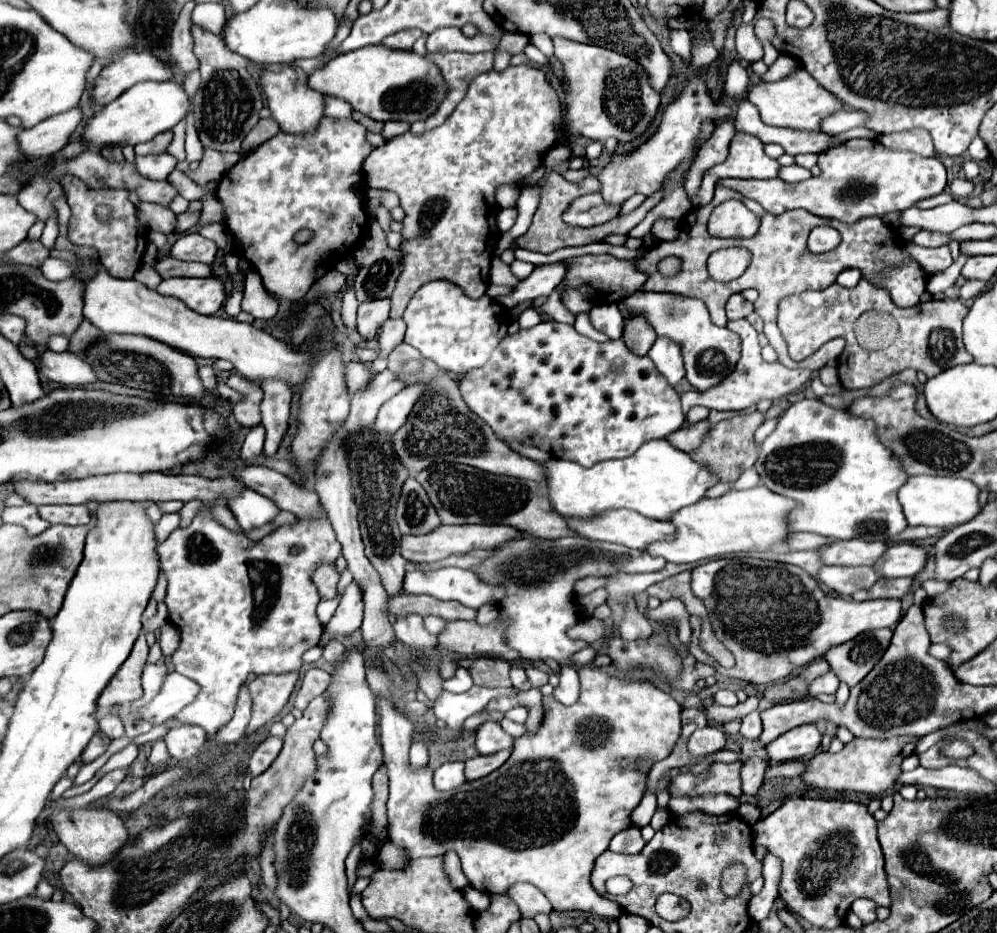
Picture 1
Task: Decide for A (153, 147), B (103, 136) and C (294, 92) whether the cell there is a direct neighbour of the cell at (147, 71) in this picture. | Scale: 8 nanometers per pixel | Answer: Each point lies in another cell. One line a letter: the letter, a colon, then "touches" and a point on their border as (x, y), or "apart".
A: apart
B: touches (134, 85)
C: apart

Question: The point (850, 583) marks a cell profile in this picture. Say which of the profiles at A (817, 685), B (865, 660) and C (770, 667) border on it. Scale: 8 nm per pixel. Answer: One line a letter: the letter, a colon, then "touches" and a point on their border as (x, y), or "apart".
A: apart
B: apart
C: touches (842, 596)

